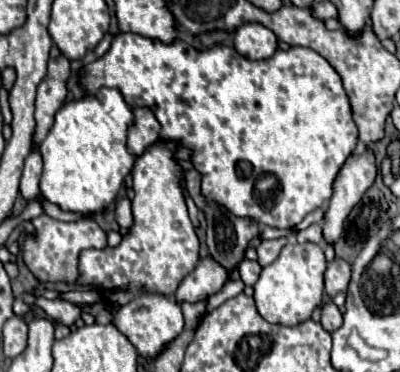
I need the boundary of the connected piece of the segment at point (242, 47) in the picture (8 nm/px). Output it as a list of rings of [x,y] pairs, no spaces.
[[[245,23],[235,31],[235,51],[249,59],[267,59],[277,51],[277,35],[259,23]]]

